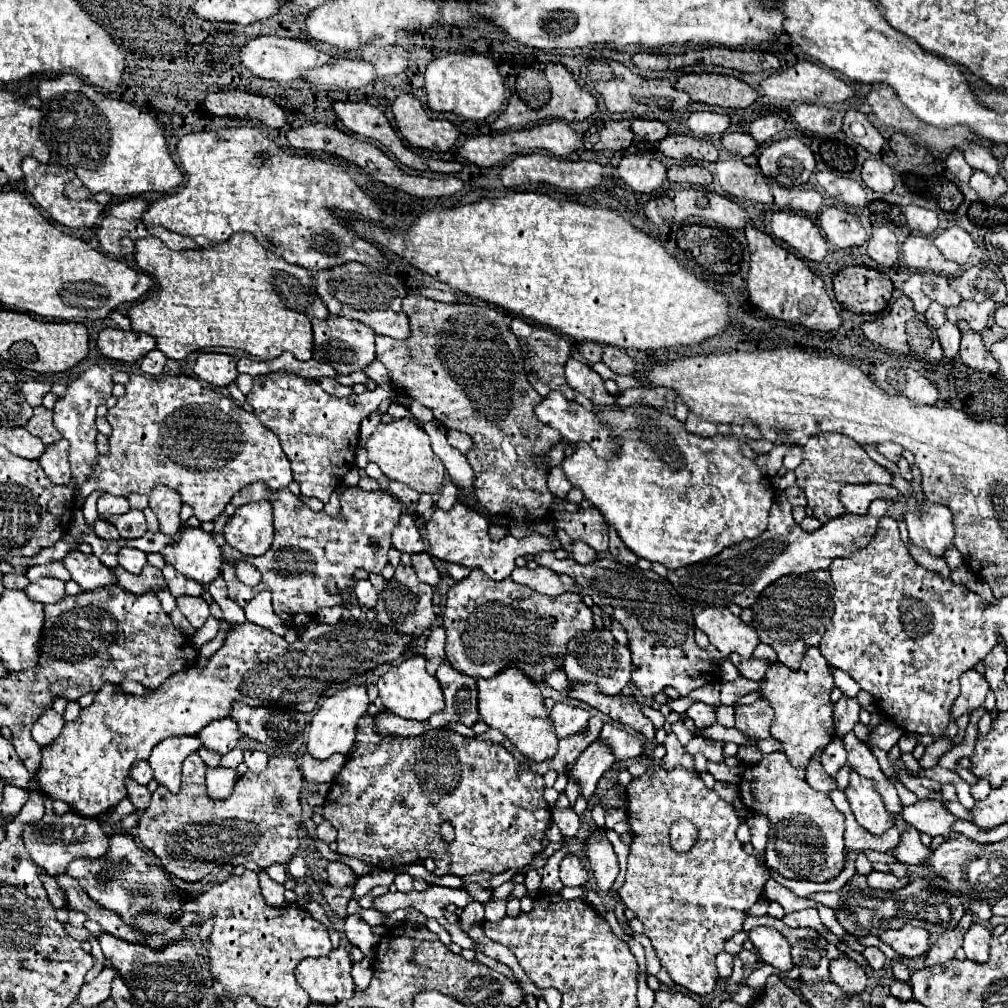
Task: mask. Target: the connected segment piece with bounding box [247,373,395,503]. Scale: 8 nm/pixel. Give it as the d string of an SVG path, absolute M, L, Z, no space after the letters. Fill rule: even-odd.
M271 373L253 379L253 391L247 401L253 407L255 417L271 429L291 461L293 479L301 487L301 495L317 497L323 503L329 501L335 487L341 485L343 477L355 467L355 451L359 447L359 425L361 421L377 411L379 403L395 393L395 389L384 383L373 391L349 397L331 397L315 381L303 379L299 375Z

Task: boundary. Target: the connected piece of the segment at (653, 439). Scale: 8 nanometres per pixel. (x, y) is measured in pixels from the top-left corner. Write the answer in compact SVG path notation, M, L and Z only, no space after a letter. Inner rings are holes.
M635 403L631 407L609 405L597 409L597 417L619 437L619 453L613 459L601 459L595 457L587 443L575 443L573 455L565 457L561 465L571 485L583 491L583 497L601 511L605 521L615 527L621 541L637 557L661 563L667 569L679 569L711 559L725 547L741 543L743 539L755 539L767 529L775 489L759 471L757 463L743 455L743 435L699 437L689 433L677 417L645 403Z

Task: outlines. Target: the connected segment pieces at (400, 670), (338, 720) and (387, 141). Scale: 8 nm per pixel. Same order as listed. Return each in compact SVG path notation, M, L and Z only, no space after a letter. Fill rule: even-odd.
M411 655L403 663L391 667L385 675L381 675L379 683L379 697L387 711L405 717L405 719L417 719L417 721L427 721L431 715L441 713L445 709L445 697L439 681L435 675L429 675L425 669L425 657L423 655Z
M351 685L347 689L337 691L335 695L327 697L319 711L313 715L311 729L309 729L309 741L307 741L307 751L315 759L327 759L333 753L343 753L347 755L355 743L355 727L357 721L365 715L369 707L369 697L365 685Z
M337 101L333 105L337 117L343 121L347 129L351 129L357 135L371 137L385 145L389 151L395 153L395 157L407 165L409 169L417 171L429 171L429 165L425 159L421 159L415 151L411 151L403 141L397 137L395 129L387 121L387 117L369 103L353 103L353 101Z

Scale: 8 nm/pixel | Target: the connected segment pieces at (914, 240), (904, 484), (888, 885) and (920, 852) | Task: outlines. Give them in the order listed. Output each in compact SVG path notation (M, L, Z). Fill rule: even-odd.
M923 235L907 237L907 241L903 243L903 257L907 267L919 269L919 271L935 271L935 273L953 277L961 269L957 263L947 261L933 245L933 241Z
M895 475L891 485L899 489L899 493L909 497L907 503L909 511L905 515L909 541L919 549L925 549L933 557L943 557L945 551L953 547L953 537L955 537L951 511L945 505L935 505L929 501L925 501L923 511L919 511L915 507L911 485L901 475Z
M871 871L867 875L867 885L873 889L883 889L883 891L895 891L895 889L903 889L909 881L907 879L897 879L891 873L881 873L881 871Z
M913 827L907 833L903 833L901 843L899 843L897 851L895 851L895 859L901 861L901 863L907 863L907 865L919 865L929 855L931 855L931 849L921 843L919 831L913 829Z

